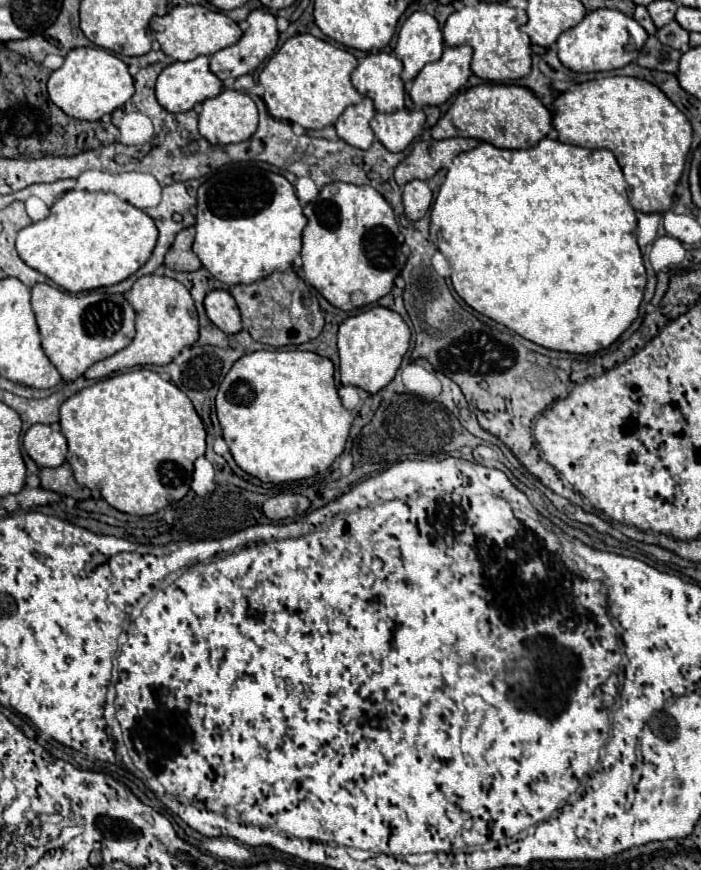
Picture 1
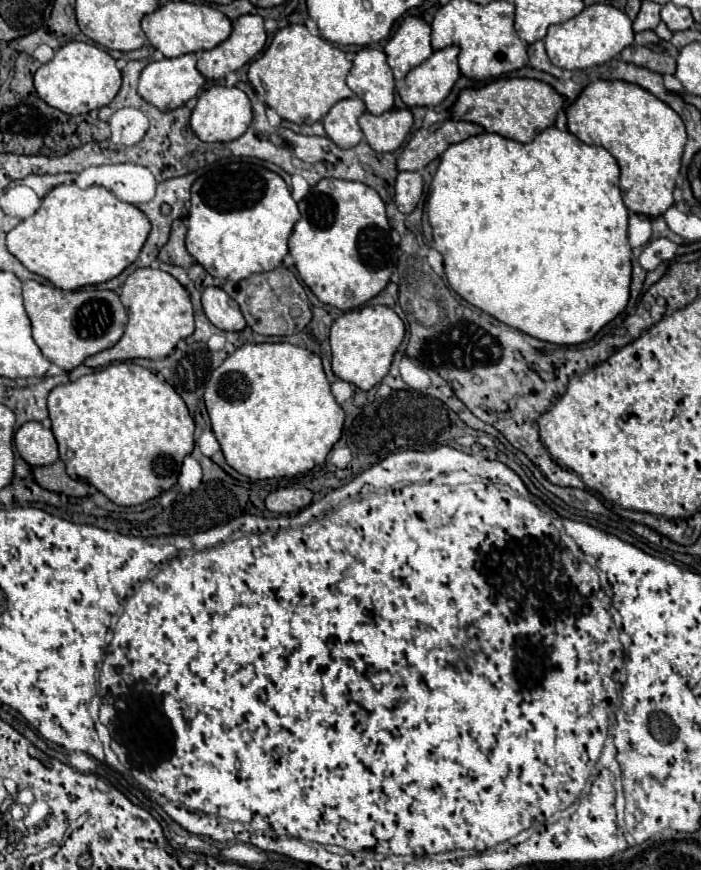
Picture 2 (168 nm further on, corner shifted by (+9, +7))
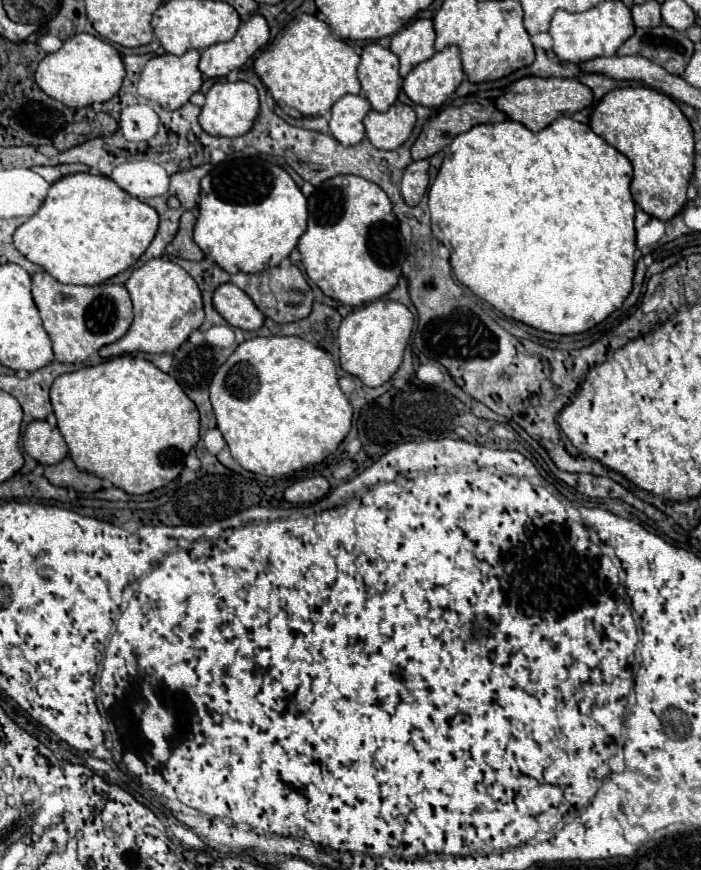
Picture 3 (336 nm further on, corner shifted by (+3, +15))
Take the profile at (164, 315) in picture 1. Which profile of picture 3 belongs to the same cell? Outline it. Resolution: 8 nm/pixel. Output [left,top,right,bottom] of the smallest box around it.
[100,258,204,358]

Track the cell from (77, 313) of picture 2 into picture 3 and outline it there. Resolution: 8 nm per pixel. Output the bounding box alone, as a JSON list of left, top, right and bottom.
[32,272,132,362]

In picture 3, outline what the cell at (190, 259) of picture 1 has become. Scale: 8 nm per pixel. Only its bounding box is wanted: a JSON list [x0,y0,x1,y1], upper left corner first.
[166,212,204,260]

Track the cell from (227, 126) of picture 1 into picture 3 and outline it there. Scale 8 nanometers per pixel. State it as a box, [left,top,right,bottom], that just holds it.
[200,80,258,136]

